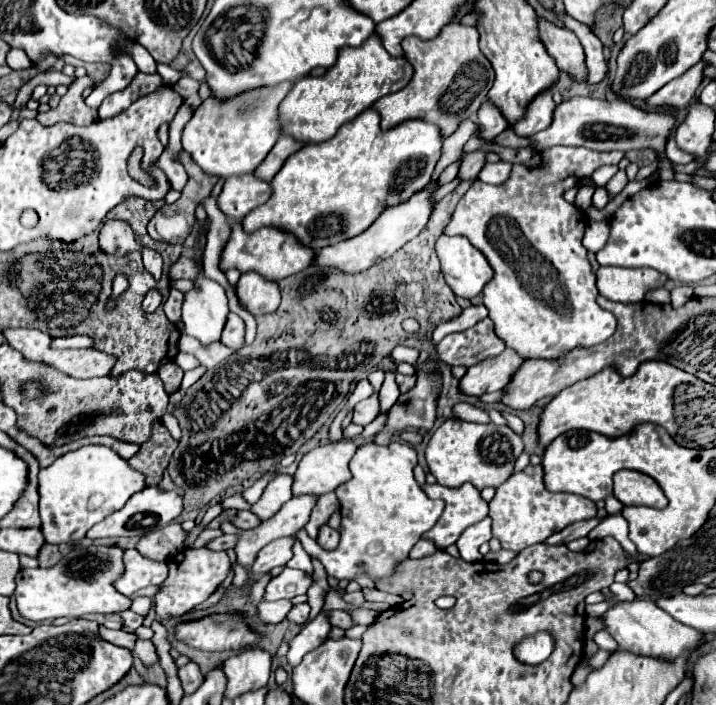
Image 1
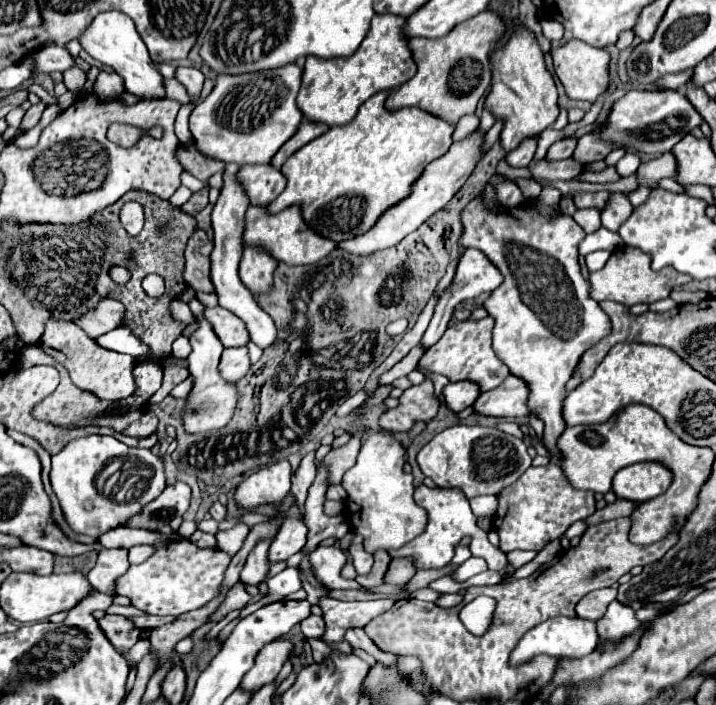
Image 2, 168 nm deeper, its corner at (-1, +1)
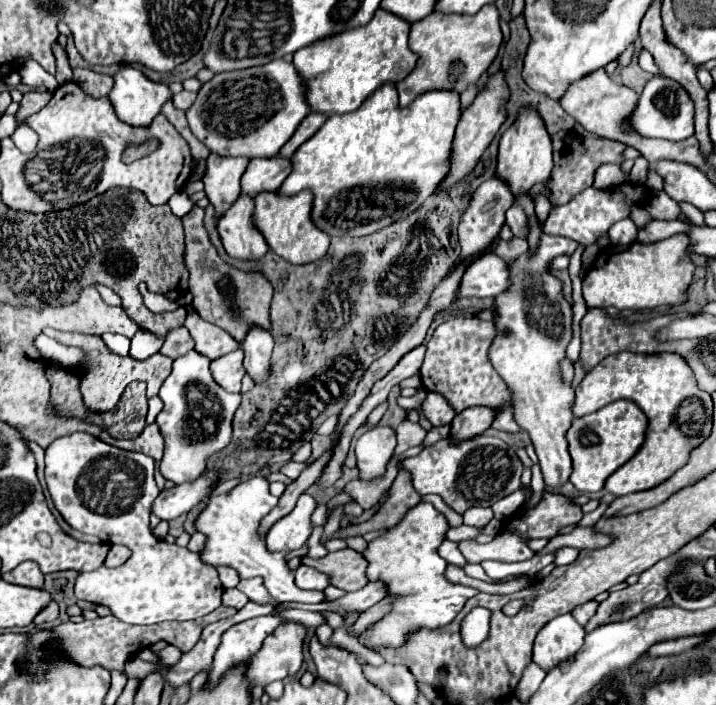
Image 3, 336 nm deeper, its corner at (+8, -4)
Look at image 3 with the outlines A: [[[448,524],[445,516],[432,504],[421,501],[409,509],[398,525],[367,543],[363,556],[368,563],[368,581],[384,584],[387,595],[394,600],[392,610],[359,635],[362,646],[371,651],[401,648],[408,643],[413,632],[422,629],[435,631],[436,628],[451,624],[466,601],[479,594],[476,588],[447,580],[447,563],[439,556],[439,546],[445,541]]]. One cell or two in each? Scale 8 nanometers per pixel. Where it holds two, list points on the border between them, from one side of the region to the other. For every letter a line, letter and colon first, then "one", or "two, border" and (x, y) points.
A: one

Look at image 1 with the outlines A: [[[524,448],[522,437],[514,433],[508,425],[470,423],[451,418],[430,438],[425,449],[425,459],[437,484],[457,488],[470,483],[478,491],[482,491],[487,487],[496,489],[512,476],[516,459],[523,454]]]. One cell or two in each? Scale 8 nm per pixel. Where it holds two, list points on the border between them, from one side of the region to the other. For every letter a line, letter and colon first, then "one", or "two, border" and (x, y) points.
A: one

